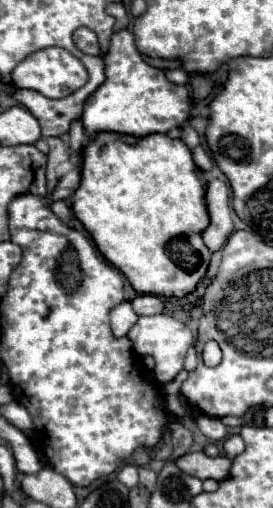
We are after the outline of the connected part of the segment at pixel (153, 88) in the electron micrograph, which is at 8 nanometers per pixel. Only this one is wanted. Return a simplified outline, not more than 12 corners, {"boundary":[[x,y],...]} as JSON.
{"boundary":[[88,29],[76,47],[104,59],[86,99],[92,137],[168,133],[190,117],[190,91],[148,65],[122,29],[104,55]]}

